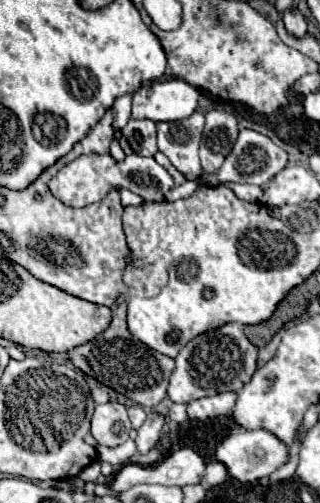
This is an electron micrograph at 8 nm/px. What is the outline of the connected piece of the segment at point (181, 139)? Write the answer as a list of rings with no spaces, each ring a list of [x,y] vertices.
[[[194,113],[184,121],[158,123],[158,149],[170,159],[170,163],[184,173],[186,179],[198,179],[200,161],[198,145],[204,129],[204,115]]]

